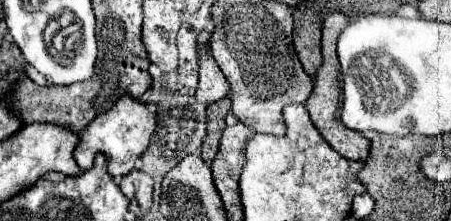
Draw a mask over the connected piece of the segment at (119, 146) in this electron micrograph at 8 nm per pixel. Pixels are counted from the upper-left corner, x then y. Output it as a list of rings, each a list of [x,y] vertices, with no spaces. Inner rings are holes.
[[[121,96],[111,110],[95,116],[95,120],[91,120],[79,134],[79,144],[73,152],[77,166],[81,170],[89,170],[93,166],[93,156],[97,152],[103,152],[107,156],[107,170],[111,176],[129,174],[133,170],[133,162],[149,146],[151,134],[155,130],[155,114],[155,104],[141,104],[131,96]]]

